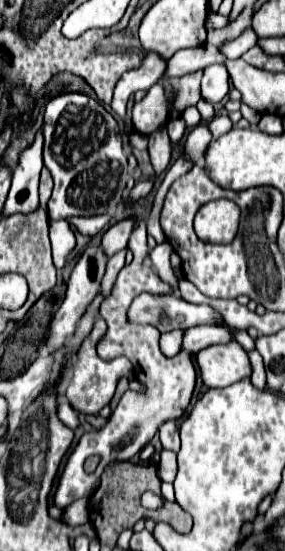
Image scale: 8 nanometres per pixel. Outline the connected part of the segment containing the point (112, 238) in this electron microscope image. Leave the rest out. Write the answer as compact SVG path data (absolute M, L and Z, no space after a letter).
M127 217L127 219L111 225L111 227L105 231L101 245L103 245L105 253L107 253L107 257L111 257L111 255L115 255L117 251L121 251L121 249L127 247L129 235L131 235L131 231L135 229L135 225L137 225L137 219L135 219L135 217Z

